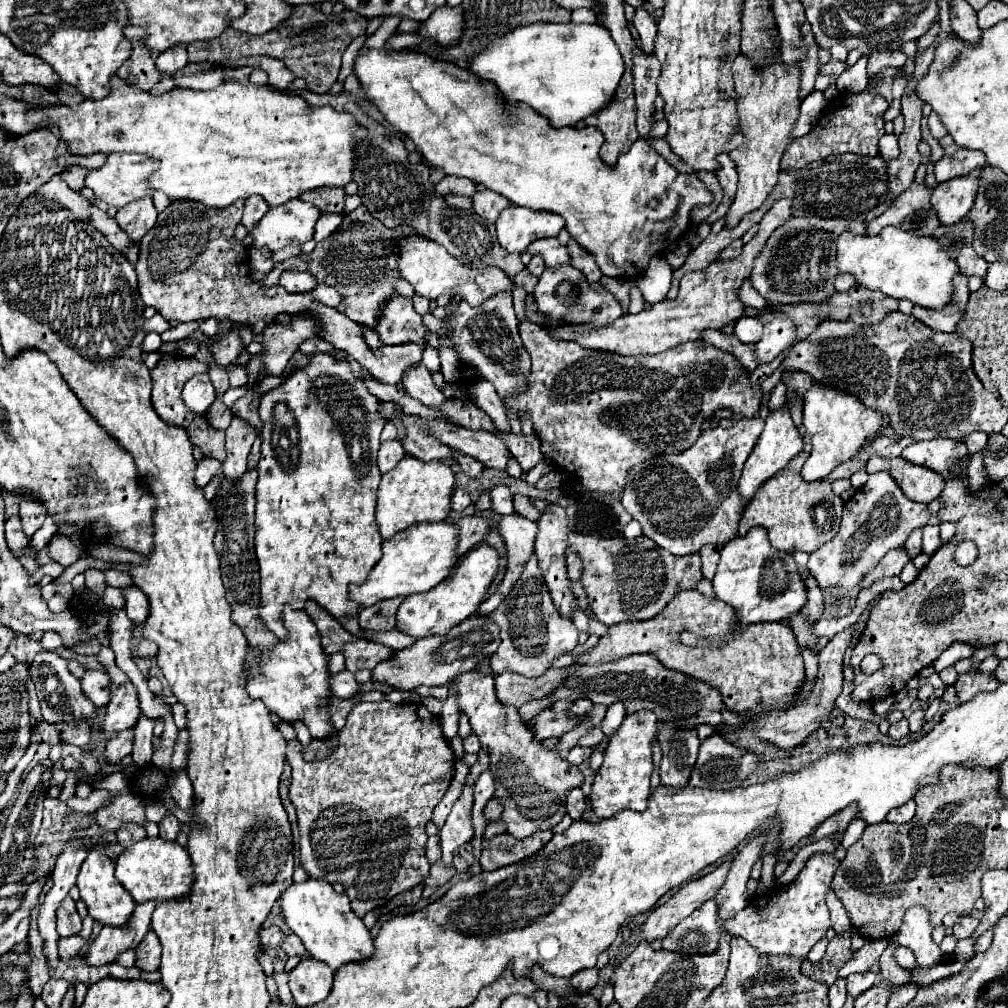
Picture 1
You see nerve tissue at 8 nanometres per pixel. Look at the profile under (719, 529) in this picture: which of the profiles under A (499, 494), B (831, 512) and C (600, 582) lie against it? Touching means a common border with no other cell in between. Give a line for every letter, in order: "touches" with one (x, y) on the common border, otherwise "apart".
A: apart
B: touches (741, 518)
C: touches (667, 550)

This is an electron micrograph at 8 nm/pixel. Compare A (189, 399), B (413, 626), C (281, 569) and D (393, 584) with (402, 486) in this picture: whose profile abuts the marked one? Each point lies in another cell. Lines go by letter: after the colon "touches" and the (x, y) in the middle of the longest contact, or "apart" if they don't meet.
A: apart
B: apart
C: touches (375, 511)
D: touches (412, 525)

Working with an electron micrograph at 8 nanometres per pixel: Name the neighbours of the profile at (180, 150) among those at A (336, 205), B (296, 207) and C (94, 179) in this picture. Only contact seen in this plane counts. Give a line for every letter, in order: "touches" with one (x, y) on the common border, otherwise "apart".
A: touches (321, 187)
B: touches (285, 202)
C: touches (144, 154)

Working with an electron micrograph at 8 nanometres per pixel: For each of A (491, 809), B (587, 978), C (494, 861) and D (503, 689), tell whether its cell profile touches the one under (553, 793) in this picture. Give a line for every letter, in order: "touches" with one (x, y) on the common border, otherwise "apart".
A: touches (502, 804)
B: apart
C: touches (528, 835)
D: touches (498, 699)

